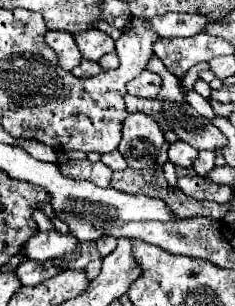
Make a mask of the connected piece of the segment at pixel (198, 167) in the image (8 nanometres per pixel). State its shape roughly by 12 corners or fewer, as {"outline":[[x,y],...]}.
{"outline":[[200,152],[194,170],[204,176],[214,168],[216,154]]}

